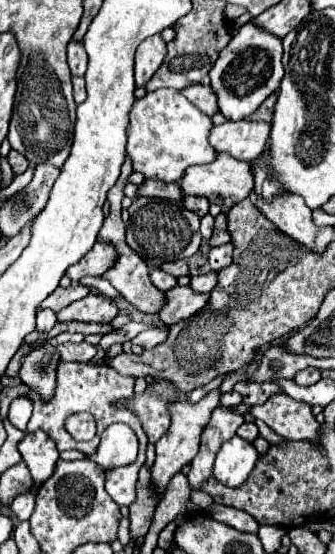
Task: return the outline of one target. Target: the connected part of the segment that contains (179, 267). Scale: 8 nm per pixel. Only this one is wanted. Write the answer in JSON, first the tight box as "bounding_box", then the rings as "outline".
{"bounding_box":[159,261,189,277],"outline":[[[169,261],[169,263],[163,263],[159,265],[159,269],[167,271],[169,275],[173,277],[181,277],[181,275],[189,275],[189,267],[187,267],[187,261]]]}

